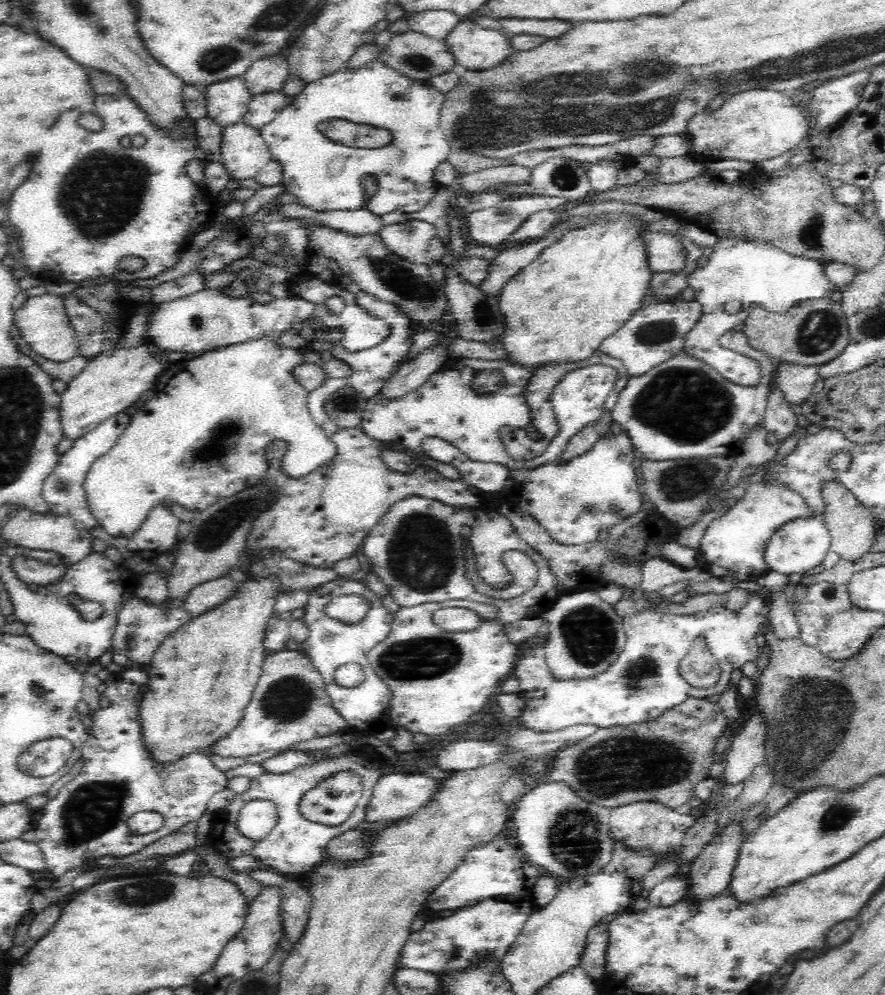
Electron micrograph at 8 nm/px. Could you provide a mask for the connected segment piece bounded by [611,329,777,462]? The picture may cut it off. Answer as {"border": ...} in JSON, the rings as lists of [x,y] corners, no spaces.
{"border":[[[734,329],[726,331],[719,342],[724,349],[748,354],[757,360],[763,369],[760,382],[752,386],[733,383],[704,362],[704,359],[696,358],[684,350],[644,374],[629,376],[625,387],[620,389],[618,400],[611,413],[613,420],[620,424],[622,430],[632,439],[641,457],[658,462],[666,459],[710,458],[716,455],[733,456],[742,445],[745,436],[748,436],[748,433],[756,428],[756,425],[763,422],[770,388],[772,388],[777,371],[777,360],[748,347],[748,339],[745,334],[734,331]]]}

